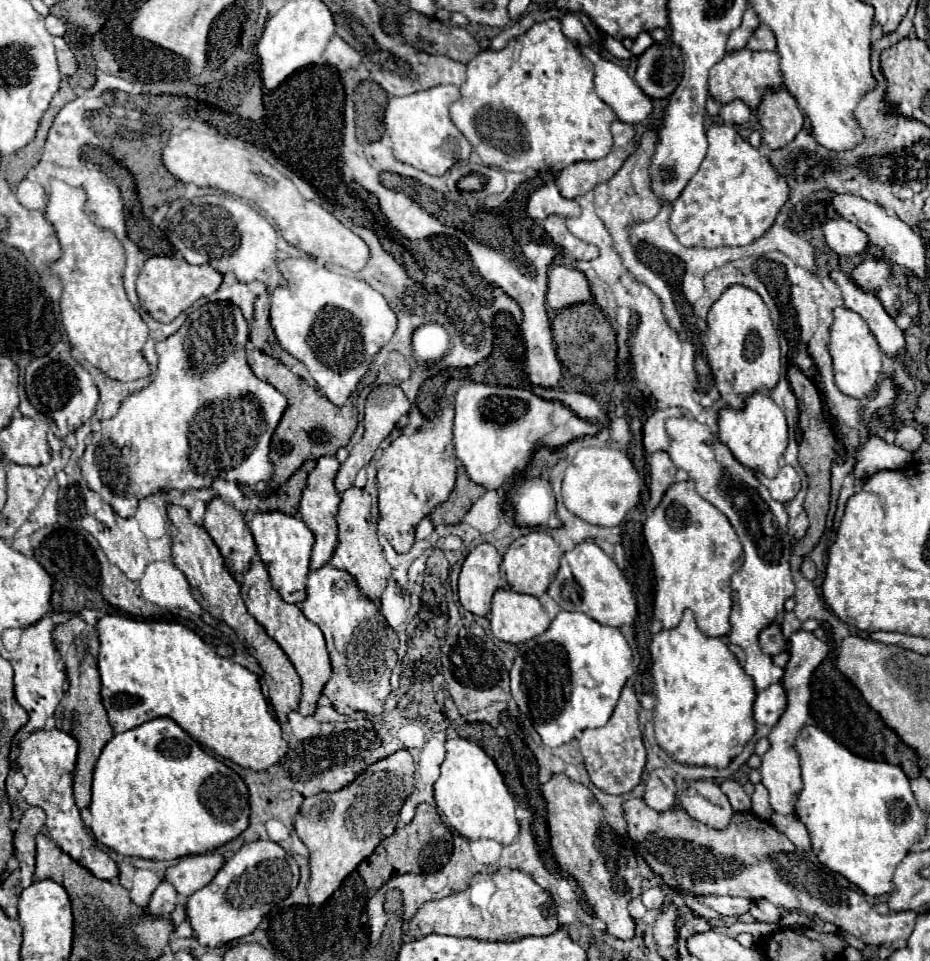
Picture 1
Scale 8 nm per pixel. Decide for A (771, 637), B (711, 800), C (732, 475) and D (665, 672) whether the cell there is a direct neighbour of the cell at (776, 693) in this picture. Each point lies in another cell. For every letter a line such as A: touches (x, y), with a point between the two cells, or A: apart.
A: apart
B: apart
C: touches (768, 685)
D: touches (752, 710)

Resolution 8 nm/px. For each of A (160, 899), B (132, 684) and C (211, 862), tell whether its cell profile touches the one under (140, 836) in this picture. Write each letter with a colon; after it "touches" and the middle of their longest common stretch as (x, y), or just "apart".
A: apart
B: touches (167, 717)
C: touches (194, 854)

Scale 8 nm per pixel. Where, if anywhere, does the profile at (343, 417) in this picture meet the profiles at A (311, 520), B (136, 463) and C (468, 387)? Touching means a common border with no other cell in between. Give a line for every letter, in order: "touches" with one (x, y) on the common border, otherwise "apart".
A: touches (325, 455)
B: touches (271, 385)
C: apart

